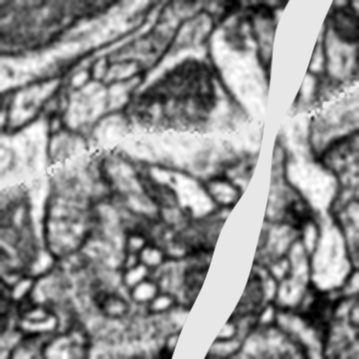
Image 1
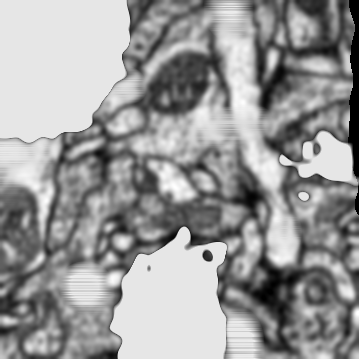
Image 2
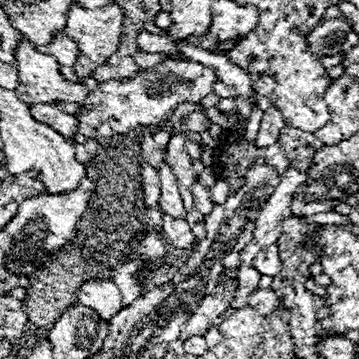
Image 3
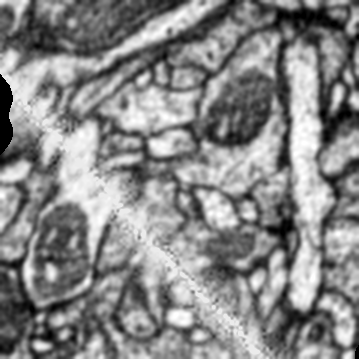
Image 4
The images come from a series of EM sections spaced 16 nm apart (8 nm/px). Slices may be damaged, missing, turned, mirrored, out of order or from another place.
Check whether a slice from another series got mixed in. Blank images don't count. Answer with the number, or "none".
3

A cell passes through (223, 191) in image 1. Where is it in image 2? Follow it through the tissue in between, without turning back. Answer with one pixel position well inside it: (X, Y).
(204, 181)

